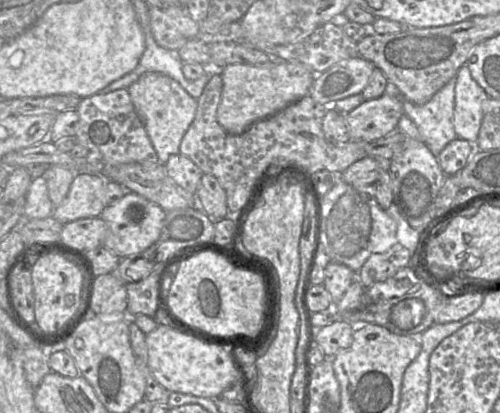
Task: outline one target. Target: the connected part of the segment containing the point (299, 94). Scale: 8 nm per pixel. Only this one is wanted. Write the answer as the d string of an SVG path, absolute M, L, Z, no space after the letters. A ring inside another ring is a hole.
M274 59L271 63L264 65L229 64L222 69L221 77L223 88L217 108L217 121L225 131L238 135L246 131L255 122L275 115L289 104L308 95L316 73L303 64Z

